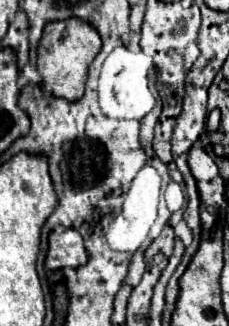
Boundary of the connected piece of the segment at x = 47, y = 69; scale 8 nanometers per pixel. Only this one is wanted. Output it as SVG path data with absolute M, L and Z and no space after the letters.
M68 18L64 22L50 22L44 28L44 34L38 44L38 62L36 70L40 74L42 90L54 98L64 98L68 102L76 102L84 94L84 84L88 76L88 66L94 56L100 52L100 36L92 26L80 22L80 18Z

